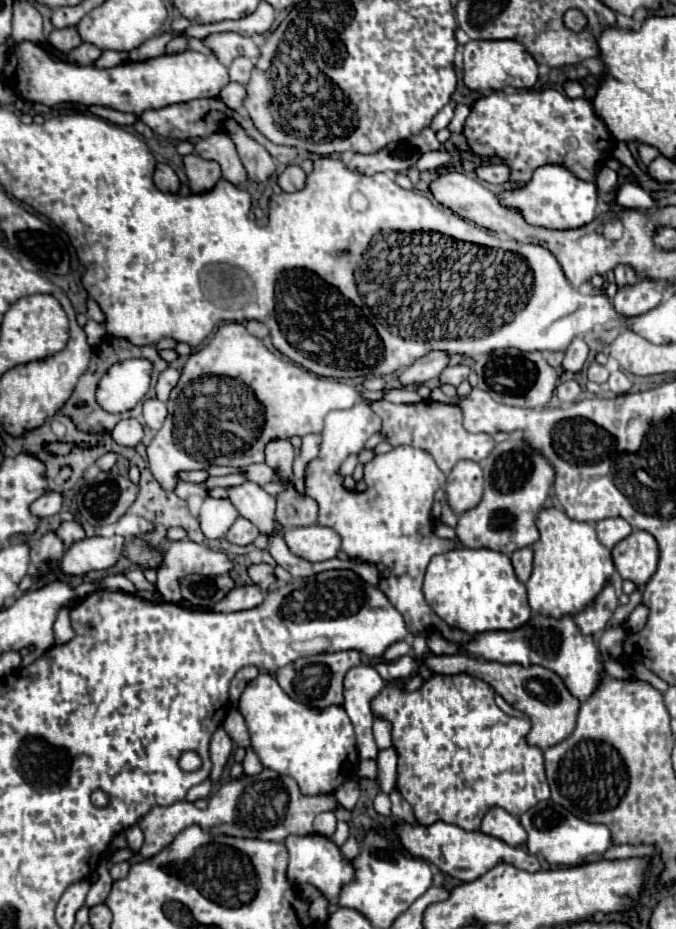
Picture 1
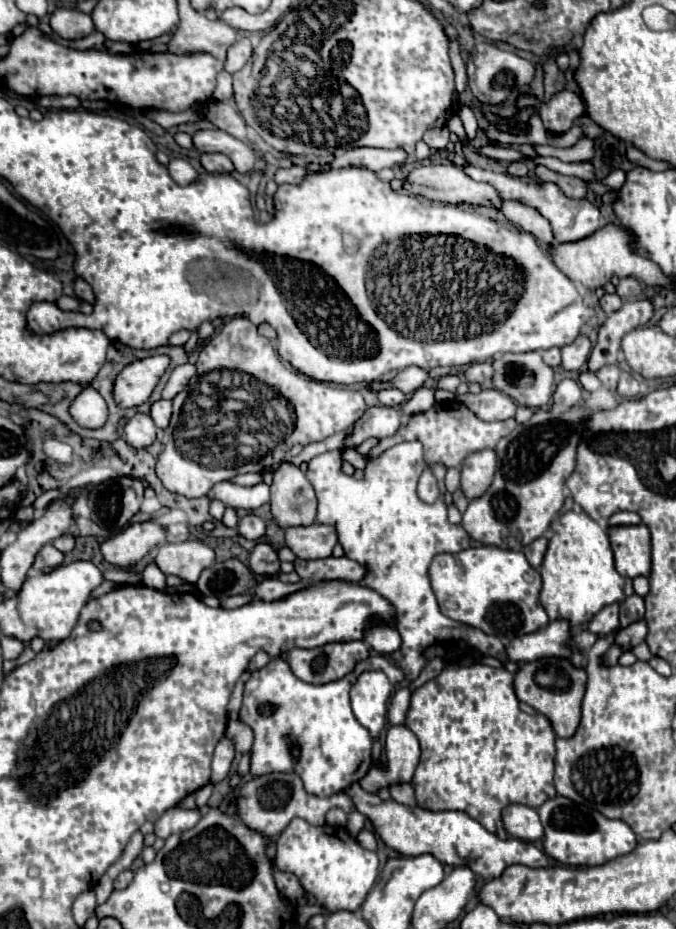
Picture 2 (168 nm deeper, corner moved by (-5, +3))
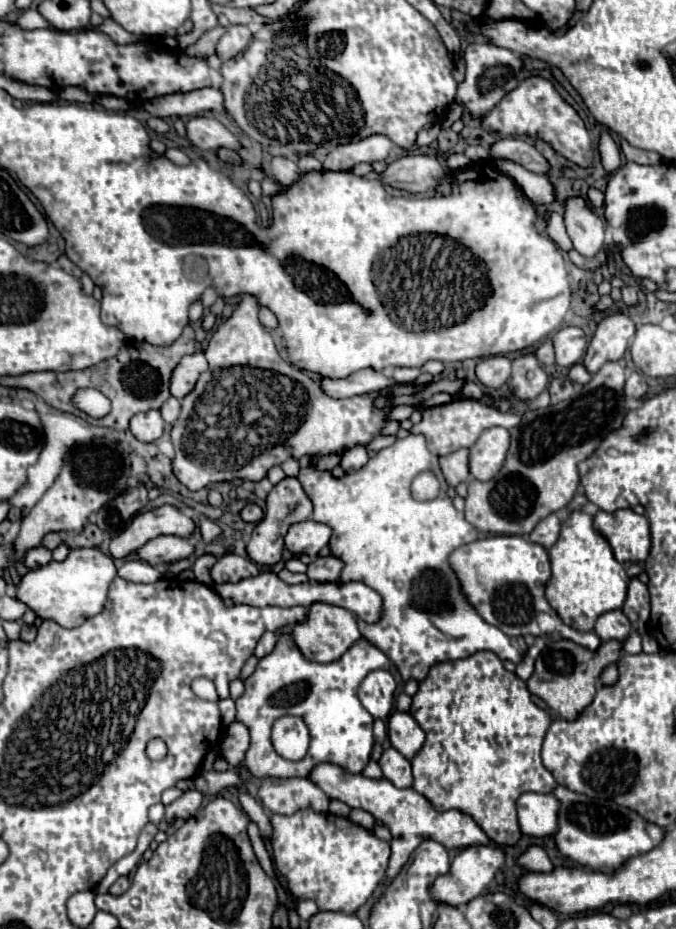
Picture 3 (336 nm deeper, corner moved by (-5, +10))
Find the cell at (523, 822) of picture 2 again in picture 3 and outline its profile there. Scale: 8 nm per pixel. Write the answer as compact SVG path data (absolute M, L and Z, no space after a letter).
M523 793L517 799L519 825L525 835L547 837L559 829L559 799L553 793Z

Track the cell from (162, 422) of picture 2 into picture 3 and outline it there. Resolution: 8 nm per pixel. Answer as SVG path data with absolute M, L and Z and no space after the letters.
M169 397L161 407L161 415L167 423L175 423L177 417L179 417L179 411L181 411L181 403L175 397Z

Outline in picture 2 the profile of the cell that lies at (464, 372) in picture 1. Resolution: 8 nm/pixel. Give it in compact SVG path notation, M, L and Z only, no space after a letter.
M481 362L481 364L471 364L465 370L465 382L479 382L479 384L487 384L491 378L491 364L489 362Z

